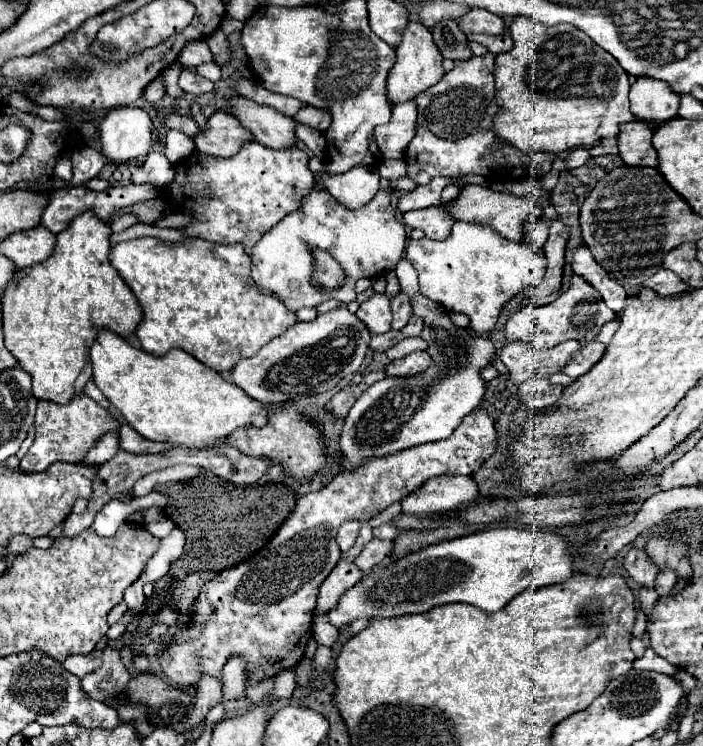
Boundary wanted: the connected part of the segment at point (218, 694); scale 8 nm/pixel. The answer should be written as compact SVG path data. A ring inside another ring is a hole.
M200 674L196 686L196 704L186 718L186 728L190 730L200 720L204 720L206 714L220 702L220 698L222 698L222 682L212 674Z

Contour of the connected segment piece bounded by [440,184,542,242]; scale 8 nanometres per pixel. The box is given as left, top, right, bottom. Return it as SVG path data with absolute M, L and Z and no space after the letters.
M468 184L460 190L460 196L454 202L448 204L440 204L442 210L446 210L454 220L462 220L462 222L476 222L476 224L484 224L490 226L494 232L498 232L502 238L506 240L522 240L524 238L524 230L526 224L536 218L542 216L542 206L534 200L534 198L516 198L512 194L502 194L502 192L494 192L490 188L484 186L476 186L476 184Z

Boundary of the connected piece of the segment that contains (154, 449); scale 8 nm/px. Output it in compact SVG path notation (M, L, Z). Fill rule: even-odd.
M124 424L120 428L120 448L132 454L158 454L170 450L172 446L164 446L164 442L148 442L148 438L140 438L132 426Z

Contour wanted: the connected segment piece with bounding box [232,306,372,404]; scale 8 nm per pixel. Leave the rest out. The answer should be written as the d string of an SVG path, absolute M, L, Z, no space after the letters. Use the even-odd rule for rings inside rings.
M346 306L316 316L310 322L296 322L284 334L272 338L252 358L240 360L232 368L232 380L238 388L264 404L298 400L304 394L326 392L354 372L364 362L372 334L356 314Z

